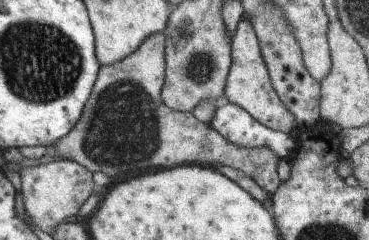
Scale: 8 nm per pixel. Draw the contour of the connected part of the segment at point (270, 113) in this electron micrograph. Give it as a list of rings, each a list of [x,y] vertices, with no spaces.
[[[241,18],[232,39],[232,60],[233,65],[227,78],[225,95],[228,101],[241,106],[263,125],[293,136],[295,130],[299,128],[299,123],[288,105],[283,103],[273,85],[262,51],[260,36],[257,35],[256,28],[247,18]]]

